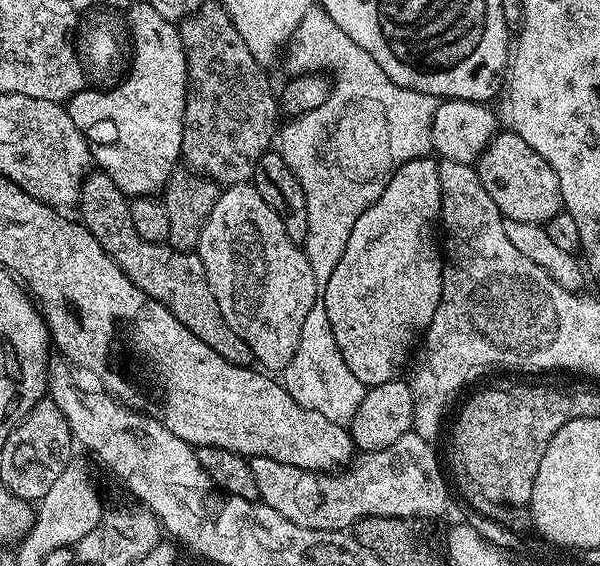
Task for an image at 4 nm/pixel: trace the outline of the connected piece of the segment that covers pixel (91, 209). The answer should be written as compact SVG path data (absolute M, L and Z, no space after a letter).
M92 170L83 181L77 204L78 218L84 227L97 237L97 241L105 249L105 253L117 266L149 297L165 304L193 333L193 337L201 337L213 353L221 353L225 361L238 367L252 366L253 356L249 345L229 329L225 317L221 317L221 309L217 305L217 297L213 297L213 289L209 289L209 281L205 277L205 265L195 251L178 251L170 243L154 243L145 241L137 228L133 226L133 217L129 217L129 199L103 171Z

